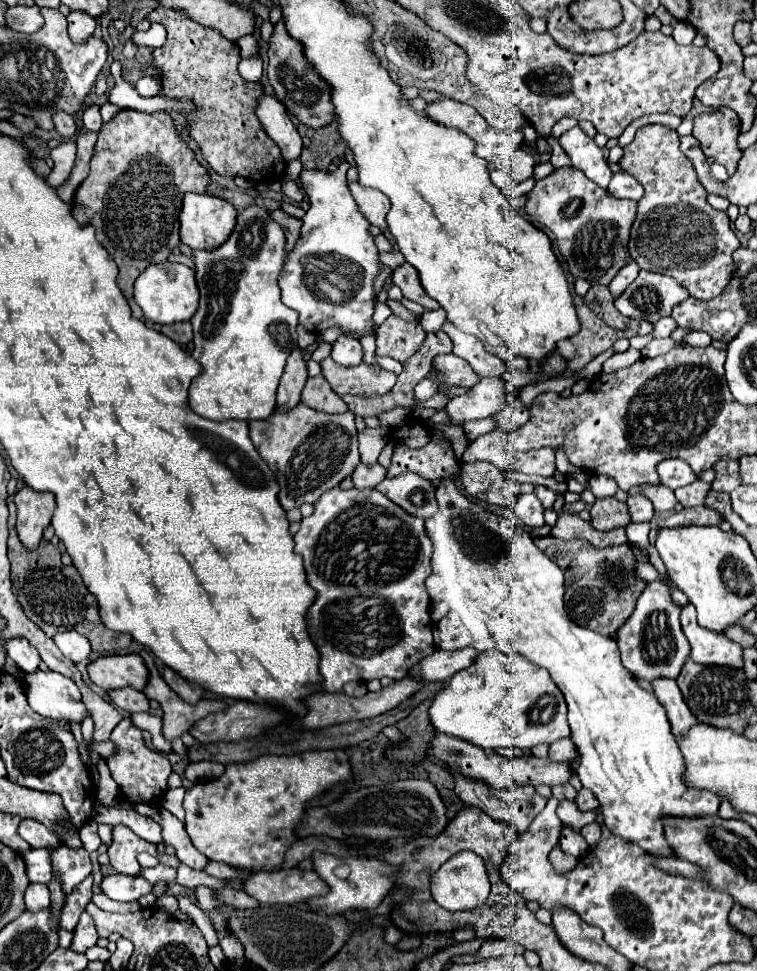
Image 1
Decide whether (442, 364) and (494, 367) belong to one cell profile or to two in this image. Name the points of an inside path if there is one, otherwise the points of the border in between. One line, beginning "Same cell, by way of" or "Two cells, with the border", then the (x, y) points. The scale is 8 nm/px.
Two cells, with the border (452, 352), (455, 355), (462, 357), (465, 361), (468, 361), (471, 364), (471, 367), (482, 378)

